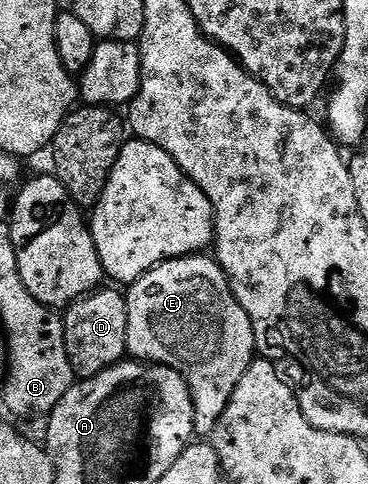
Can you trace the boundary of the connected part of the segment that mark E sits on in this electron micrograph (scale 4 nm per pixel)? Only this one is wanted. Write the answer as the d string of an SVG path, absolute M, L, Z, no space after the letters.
M210 255L177 257L149 269L125 290L130 329L126 352L131 358L167 365L186 380L194 404L195 434L213 434L224 407L256 359L252 323L234 298L224 271Z

